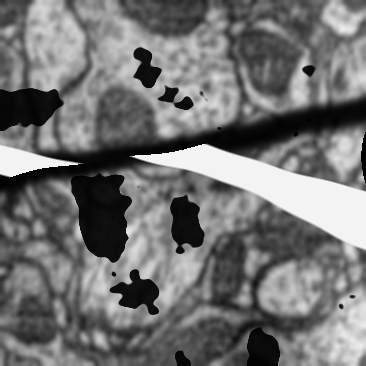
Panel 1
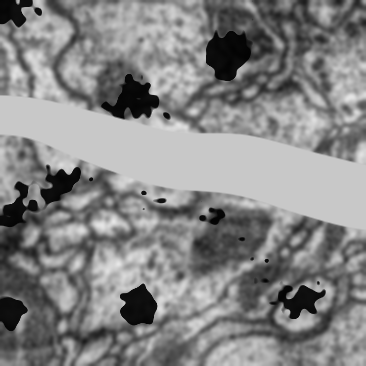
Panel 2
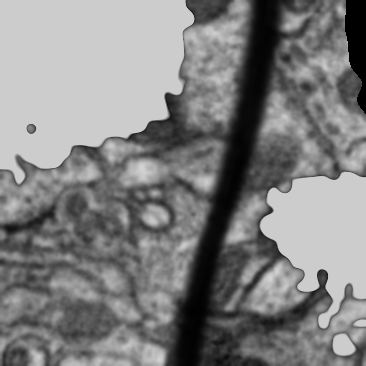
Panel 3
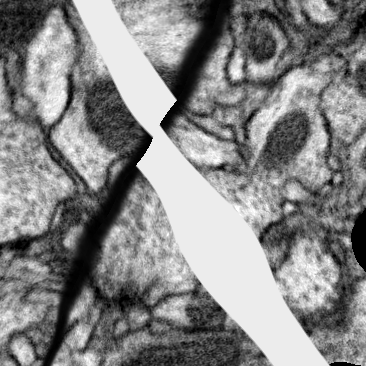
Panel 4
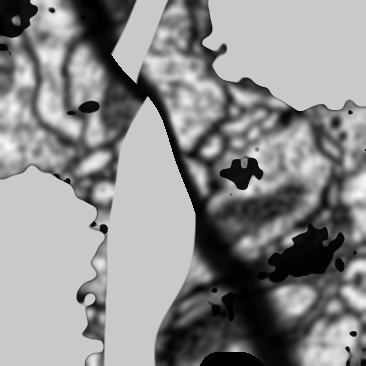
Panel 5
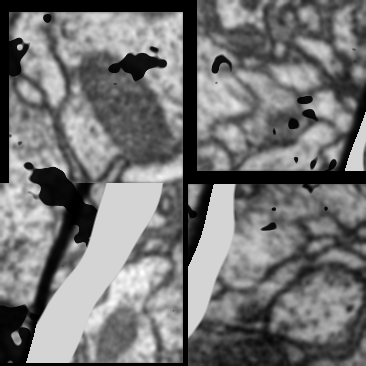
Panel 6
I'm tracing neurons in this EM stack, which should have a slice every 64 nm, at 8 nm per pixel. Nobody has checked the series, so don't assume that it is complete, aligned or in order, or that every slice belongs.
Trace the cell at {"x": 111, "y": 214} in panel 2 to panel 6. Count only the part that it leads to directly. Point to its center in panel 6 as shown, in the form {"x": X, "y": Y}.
{"x": 308, "y": 15}

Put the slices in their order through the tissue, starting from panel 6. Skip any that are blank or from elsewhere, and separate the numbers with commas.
6, 4, 3, 1, 5, 2

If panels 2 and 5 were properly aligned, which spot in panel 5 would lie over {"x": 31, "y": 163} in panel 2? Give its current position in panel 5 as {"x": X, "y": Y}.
{"x": 39, "y": 127}

